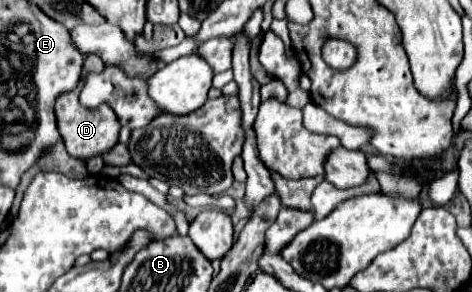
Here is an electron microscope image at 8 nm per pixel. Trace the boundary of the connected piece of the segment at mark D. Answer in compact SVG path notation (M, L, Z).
M85 54L83 74L81 74L79 86L73 88L73 90L69 90L69 92L63 92L57 98L57 102L55 102L57 126L59 126L59 132L61 132L61 138L63 138L65 146L67 146L67 152L71 152L71 156L83 156L85 160L91 158L91 156L109 152L117 144L117 136L119 136L119 128L121 128L115 112L107 104L101 104L97 108L85 108L79 102L79 92L83 90L85 76L91 74L91 72L103 72L103 70L105 70L105 62L97 54Z

